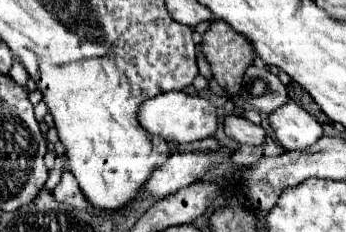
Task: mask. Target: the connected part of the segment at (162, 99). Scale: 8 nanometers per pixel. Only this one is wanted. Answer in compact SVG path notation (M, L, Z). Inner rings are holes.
M170 91L144 101L144 105L140 107L140 123L148 133L162 135L172 145L182 145L182 143L192 143L192 141L212 137L220 121L218 121L216 107L208 99L200 95L188 95L184 91Z

